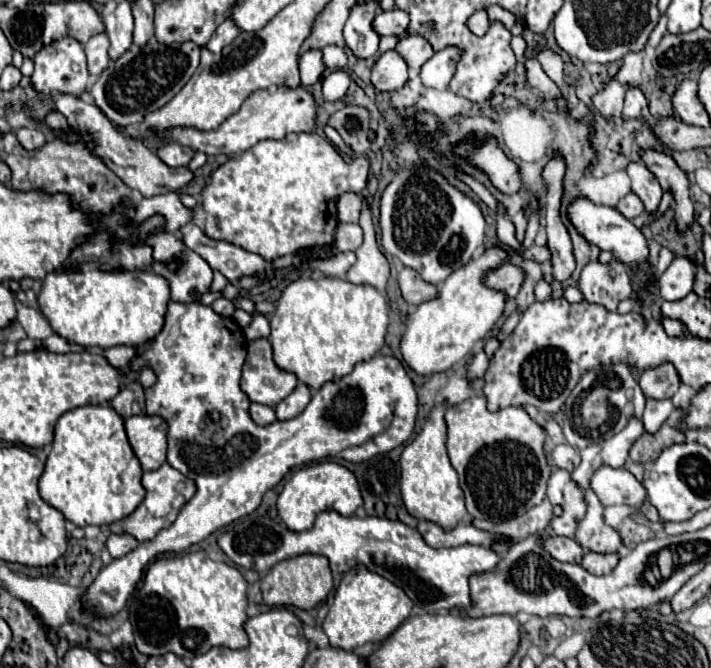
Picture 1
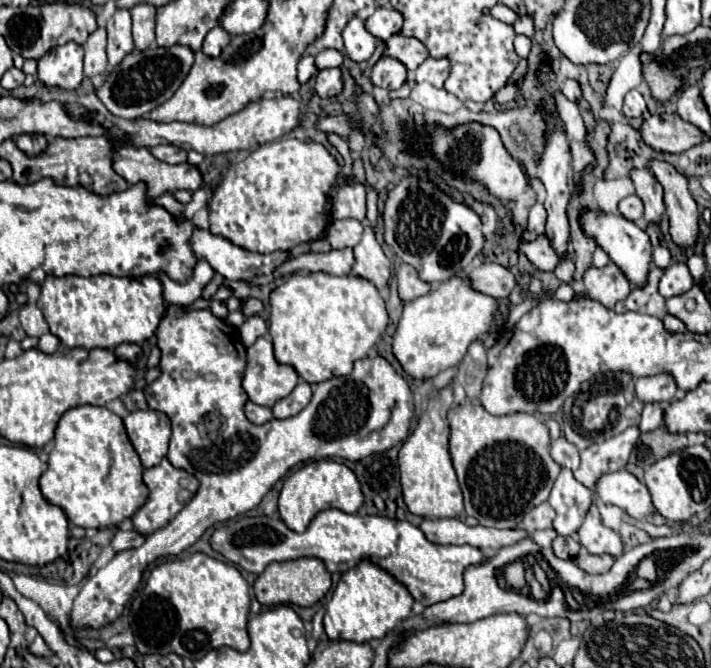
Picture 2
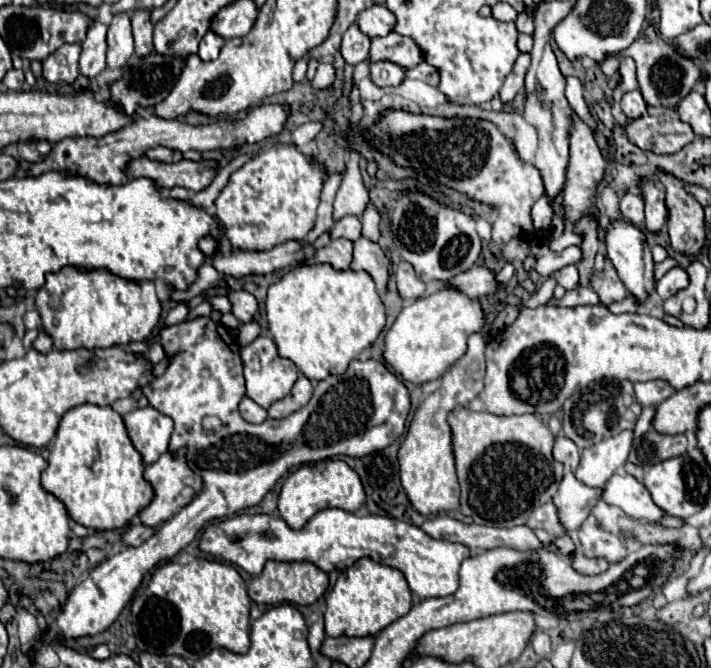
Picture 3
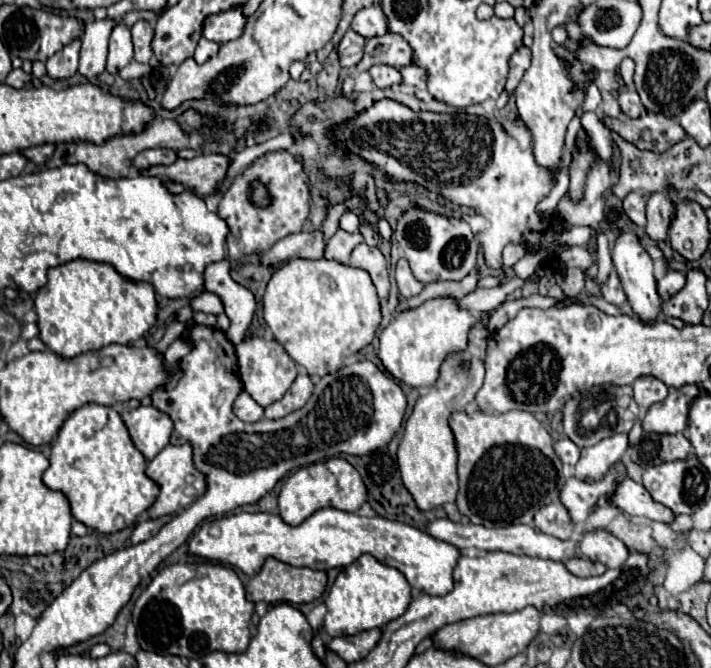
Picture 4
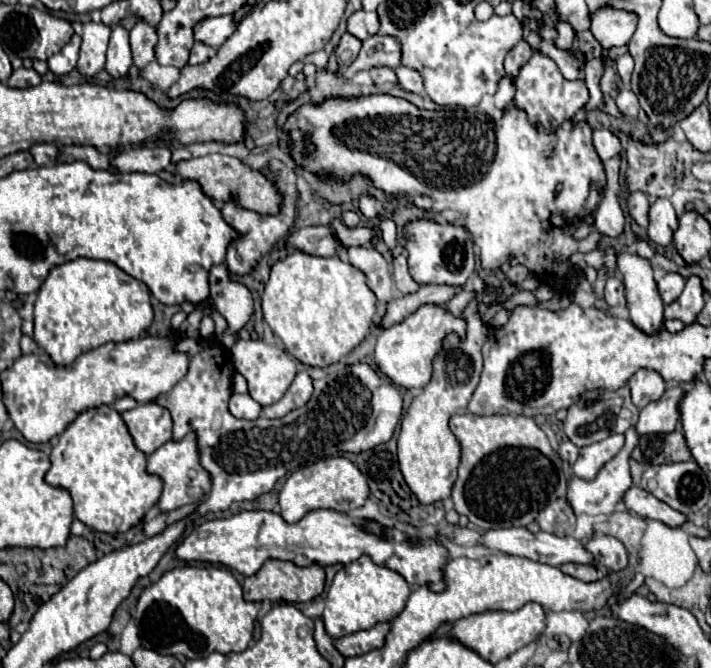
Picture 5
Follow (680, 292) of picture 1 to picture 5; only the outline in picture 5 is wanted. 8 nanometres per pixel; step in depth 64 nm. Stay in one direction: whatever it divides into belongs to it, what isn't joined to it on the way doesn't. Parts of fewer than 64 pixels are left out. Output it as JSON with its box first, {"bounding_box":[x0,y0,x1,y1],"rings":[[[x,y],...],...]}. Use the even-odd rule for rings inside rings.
{"bounding_box":[658,272,684,304],"rings":[[[668,272],[668,274],[658,282],[658,292],[660,292],[664,304],[674,302],[674,300],[680,296],[682,288],[684,288],[684,278],[682,278],[678,272]]]}

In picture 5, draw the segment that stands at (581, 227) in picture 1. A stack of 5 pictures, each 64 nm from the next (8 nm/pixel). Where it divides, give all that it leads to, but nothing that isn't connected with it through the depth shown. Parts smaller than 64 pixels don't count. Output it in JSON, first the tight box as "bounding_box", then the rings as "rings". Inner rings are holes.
{"bounding_box":[616,250,664,332],"rings":[[[630,250],[618,252],[616,262],[626,288],[630,320],[644,332],[660,330],[664,324],[664,302],[658,294],[650,262]]]}

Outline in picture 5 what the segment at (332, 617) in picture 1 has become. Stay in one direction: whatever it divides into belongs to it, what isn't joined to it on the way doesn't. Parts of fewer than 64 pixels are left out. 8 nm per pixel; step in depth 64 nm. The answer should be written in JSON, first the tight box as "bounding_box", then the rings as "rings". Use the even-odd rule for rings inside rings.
{"bounding_box":[322,556,408,638],"rings":[[[360,556],[334,576],[334,582],[326,594],[326,610],[322,616],[326,632],[332,638],[342,638],[346,634],[370,630],[380,622],[390,622],[404,610],[408,596],[408,582],[398,572],[374,564],[370,556]]]}

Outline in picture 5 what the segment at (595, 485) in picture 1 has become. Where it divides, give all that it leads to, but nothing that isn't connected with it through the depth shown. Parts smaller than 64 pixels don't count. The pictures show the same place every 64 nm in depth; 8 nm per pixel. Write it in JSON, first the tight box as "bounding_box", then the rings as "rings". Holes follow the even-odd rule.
{"bounding_box":[622,486,686,528],"rings":[[[640,486],[628,488],[626,494],[622,496],[622,502],[624,502],[626,510],[636,512],[636,514],[642,516],[642,518],[660,520],[660,522],[664,522],[664,524],[668,524],[668,526],[672,526],[672,528],[674,528],[674,526],[680,526],[680,524],[686,520],[684,514],[680,514],[680,512],[672,510],[668,504],[656,500],[650,492],[642,490]]]}

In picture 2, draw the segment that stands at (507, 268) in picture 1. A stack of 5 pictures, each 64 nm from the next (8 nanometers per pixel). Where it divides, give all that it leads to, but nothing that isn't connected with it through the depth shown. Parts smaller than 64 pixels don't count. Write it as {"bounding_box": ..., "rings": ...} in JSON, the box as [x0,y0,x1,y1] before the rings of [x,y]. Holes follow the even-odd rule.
{"bounding_box":[464,262,516,298],"rings":[[[494,262],[470,266],[468,270],[464,270],[464,274],[472,280],[472,286],[476,290],[496,298],[508,298],[516,288],[516,276],[512,274],[512,270]]]}

